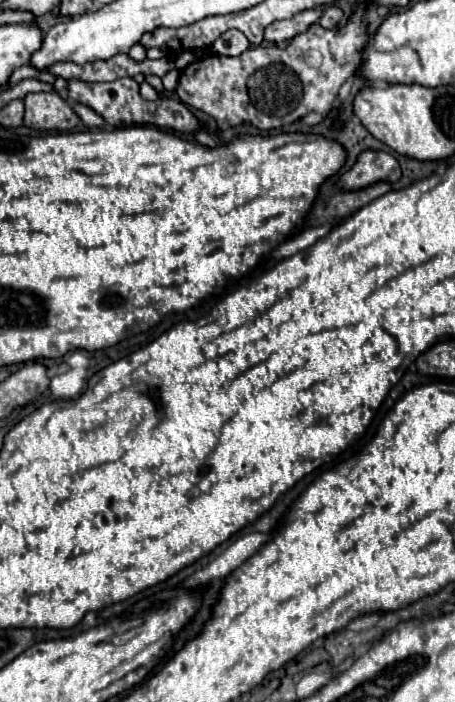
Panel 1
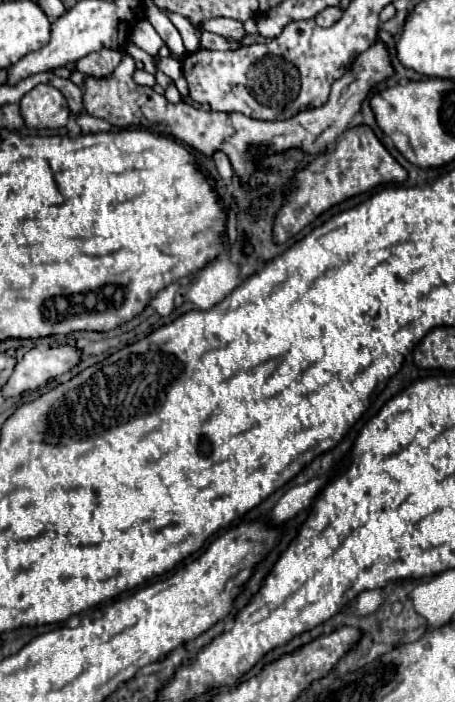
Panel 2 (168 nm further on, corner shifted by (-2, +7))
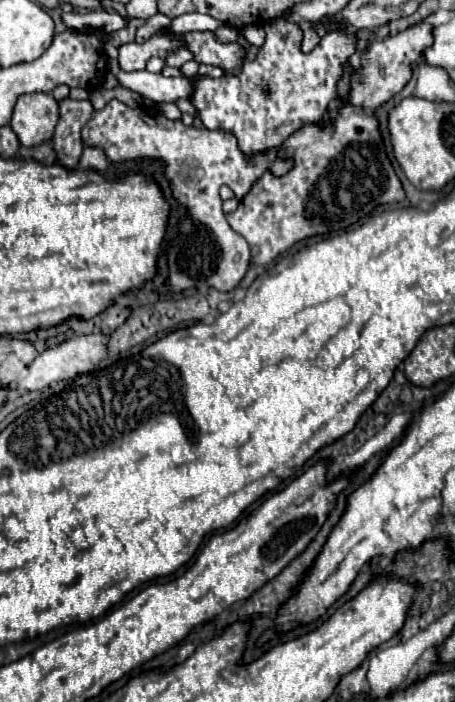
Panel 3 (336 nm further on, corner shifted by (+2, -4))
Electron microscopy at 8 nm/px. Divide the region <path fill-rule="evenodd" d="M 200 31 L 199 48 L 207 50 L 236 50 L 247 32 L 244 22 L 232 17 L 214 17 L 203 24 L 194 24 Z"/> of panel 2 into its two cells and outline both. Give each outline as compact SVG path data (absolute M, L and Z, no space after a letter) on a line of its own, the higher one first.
M214 17L203 24L194 24L194 26L197 31L208 31L237 42L243 41L243 38L247 35L244 22L237 21L232 17Z
M208 31L201 32L199 48L207 50L236 50L240 47L240 42L226 39L226 37L220 37L215 33Z

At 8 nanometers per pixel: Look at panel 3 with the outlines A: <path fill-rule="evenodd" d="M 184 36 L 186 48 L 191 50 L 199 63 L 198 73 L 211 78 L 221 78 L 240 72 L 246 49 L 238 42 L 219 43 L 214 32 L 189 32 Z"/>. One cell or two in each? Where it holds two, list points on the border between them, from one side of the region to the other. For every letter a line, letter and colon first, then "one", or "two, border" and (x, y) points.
A: two, border (199, 63), (219, 65), (228, 74)

